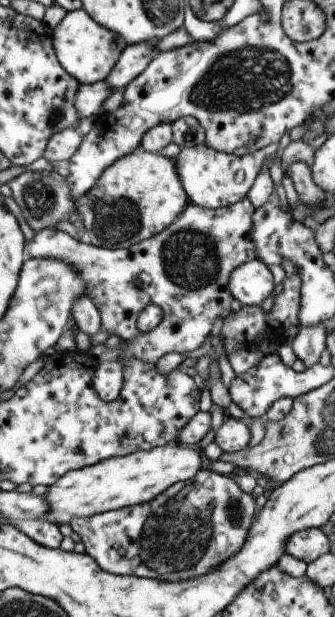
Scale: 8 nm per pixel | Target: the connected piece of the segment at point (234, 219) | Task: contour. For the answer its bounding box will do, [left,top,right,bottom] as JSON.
[25,197,255,366]

